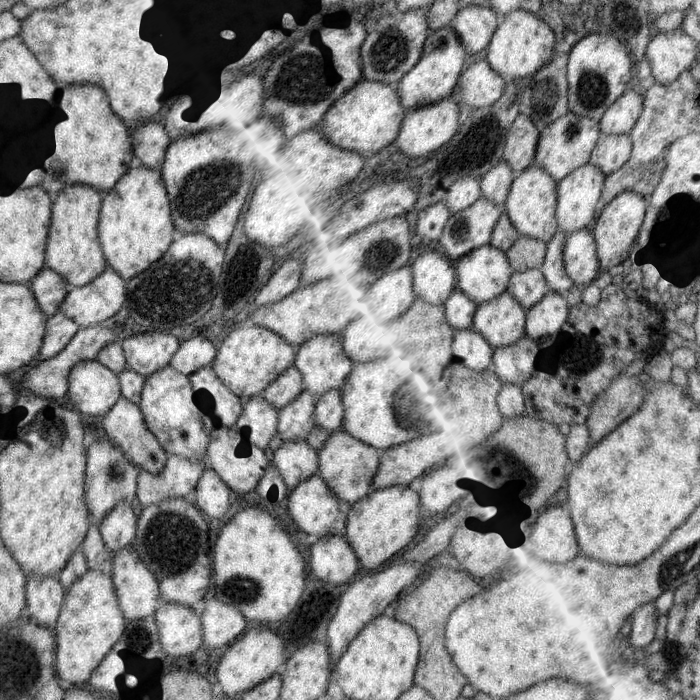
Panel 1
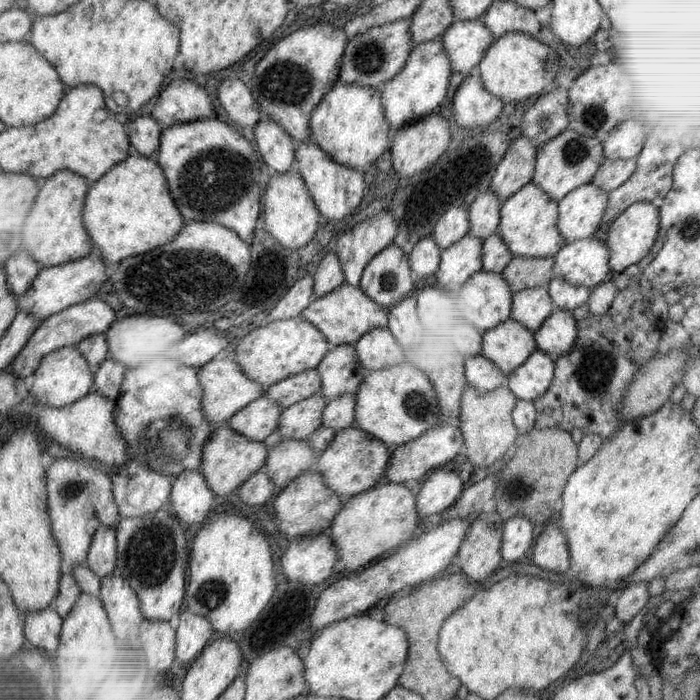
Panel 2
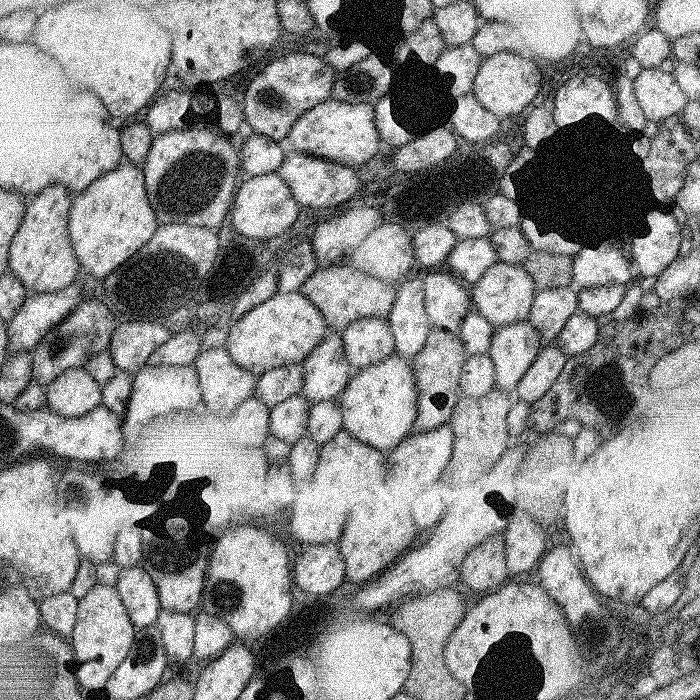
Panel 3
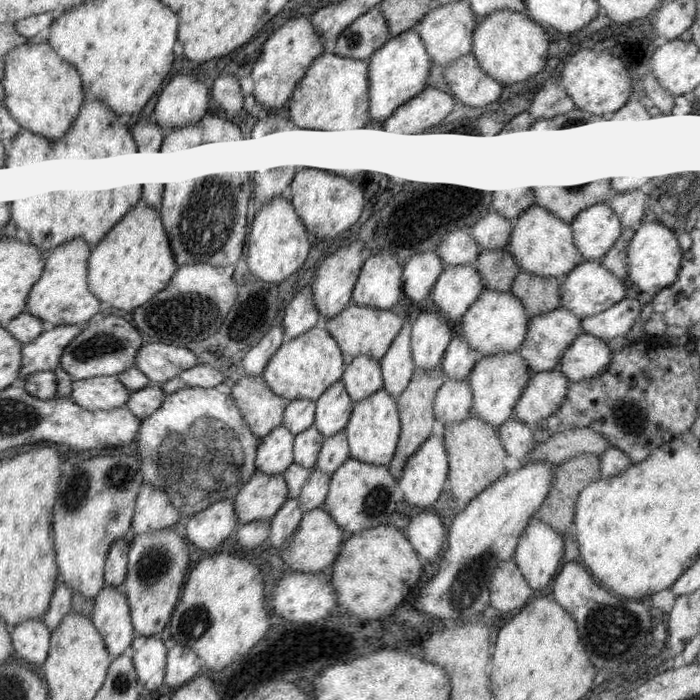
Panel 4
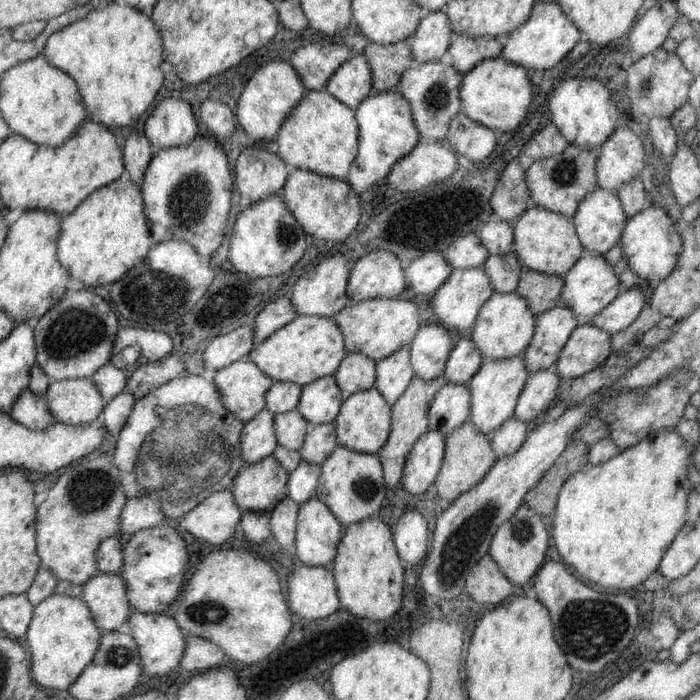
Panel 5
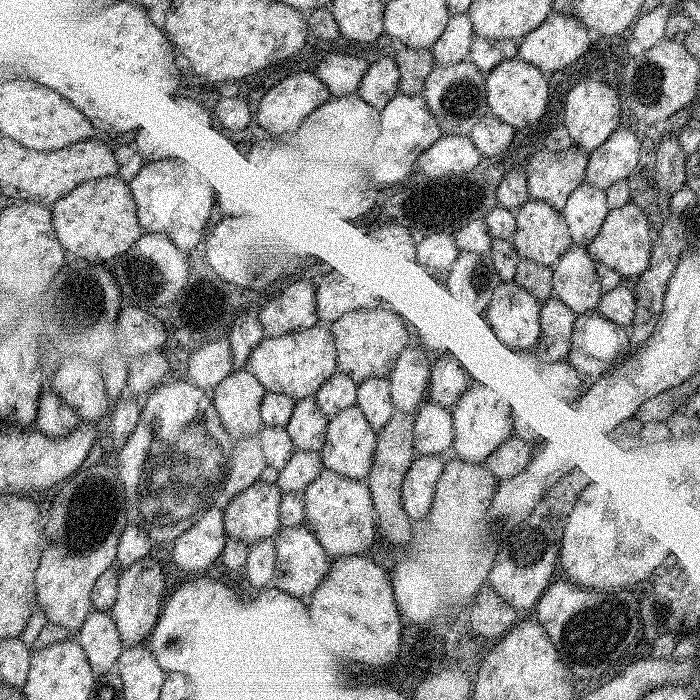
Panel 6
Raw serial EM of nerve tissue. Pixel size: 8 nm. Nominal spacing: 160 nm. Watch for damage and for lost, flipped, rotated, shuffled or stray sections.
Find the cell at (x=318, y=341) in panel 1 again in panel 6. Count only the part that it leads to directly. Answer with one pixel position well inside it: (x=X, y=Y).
(x=308, y=425)

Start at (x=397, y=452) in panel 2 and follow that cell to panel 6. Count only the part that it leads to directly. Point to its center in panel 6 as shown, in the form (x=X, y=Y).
(x=418, y=488)

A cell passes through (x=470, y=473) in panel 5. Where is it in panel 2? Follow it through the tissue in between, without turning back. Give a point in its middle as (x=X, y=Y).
(x=488, y=428)

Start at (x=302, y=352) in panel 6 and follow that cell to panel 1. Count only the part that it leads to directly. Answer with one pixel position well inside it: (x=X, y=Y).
(x=248, y=359)

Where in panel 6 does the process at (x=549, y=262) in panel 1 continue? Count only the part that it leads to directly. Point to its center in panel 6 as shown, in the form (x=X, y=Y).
(x=616, y=307)

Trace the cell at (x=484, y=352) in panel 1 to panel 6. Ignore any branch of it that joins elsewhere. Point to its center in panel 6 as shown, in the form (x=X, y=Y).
(x=432, y=432)

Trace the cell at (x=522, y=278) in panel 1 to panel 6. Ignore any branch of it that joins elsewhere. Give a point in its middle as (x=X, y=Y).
(x=556, y=317)

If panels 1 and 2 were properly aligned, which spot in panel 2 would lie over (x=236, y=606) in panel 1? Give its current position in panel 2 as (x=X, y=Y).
(x=204, y=606)

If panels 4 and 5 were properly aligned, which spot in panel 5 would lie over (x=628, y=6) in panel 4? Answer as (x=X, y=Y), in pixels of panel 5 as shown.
(x=612, y=17)

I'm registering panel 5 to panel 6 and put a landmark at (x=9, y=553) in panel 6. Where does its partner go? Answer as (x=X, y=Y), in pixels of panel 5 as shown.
(x=5, y=530)

